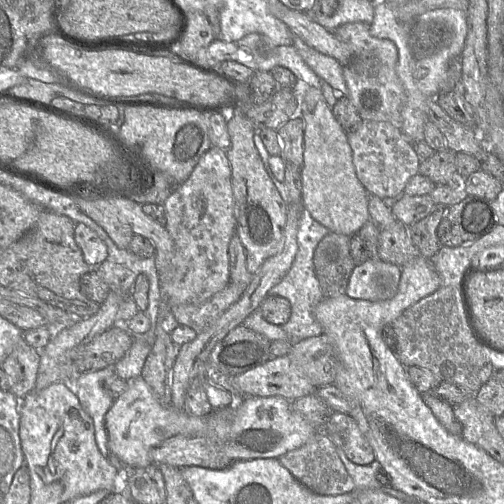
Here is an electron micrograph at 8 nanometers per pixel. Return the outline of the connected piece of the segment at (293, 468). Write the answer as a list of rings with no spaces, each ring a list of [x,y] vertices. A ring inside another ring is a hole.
[[[318,432],[300,447],[279,457],[281,464],[305,487],[319,495],[337,496],[355,489],[352,477],[336,452],[336,446],[324,432]]]

